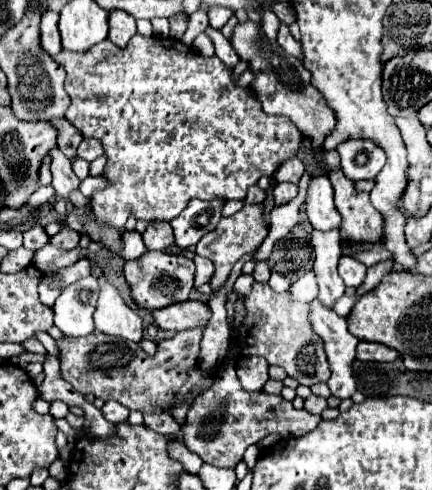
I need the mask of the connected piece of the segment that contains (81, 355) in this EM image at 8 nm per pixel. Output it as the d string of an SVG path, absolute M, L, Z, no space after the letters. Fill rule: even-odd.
M200 328L178 332L176 336L158 342L154 356L146 354L138 342L112 338L96 330L84 338L66 336L56 340L56 344L60 348L62 376L74 384L80 394L94 394L104 402L116 400L128 410L152 414L170 410L176 392L188 380L190 370L194 370L199 363L202 334Z

